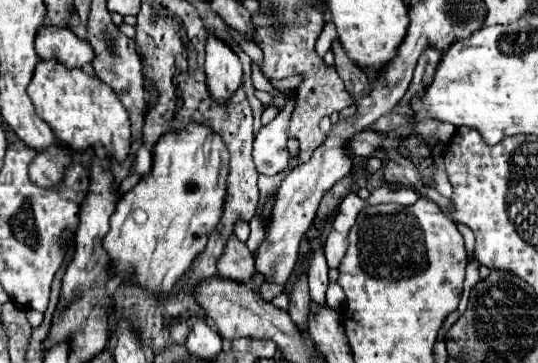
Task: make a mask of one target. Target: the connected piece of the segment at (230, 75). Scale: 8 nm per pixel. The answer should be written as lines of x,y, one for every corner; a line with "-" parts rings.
214,36
206,42
206,84
218,104
226,104
242,84
242,66
238,56

